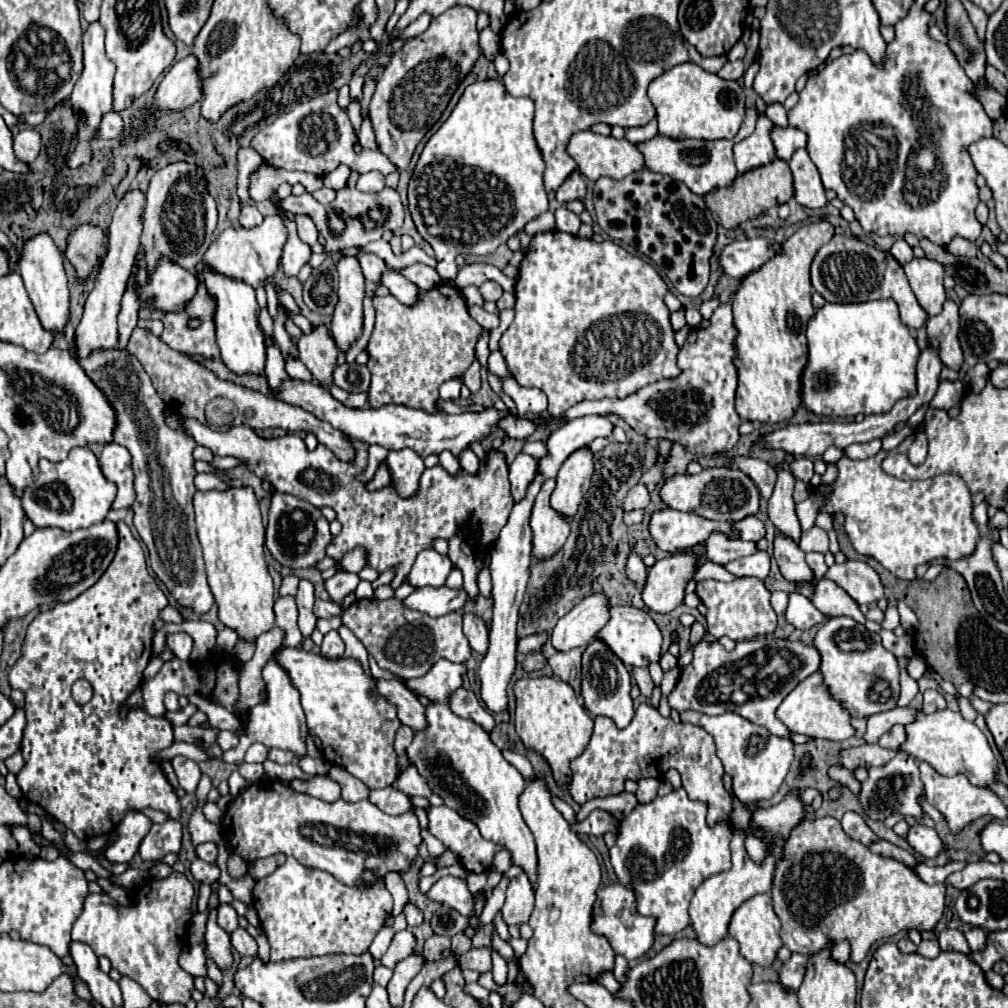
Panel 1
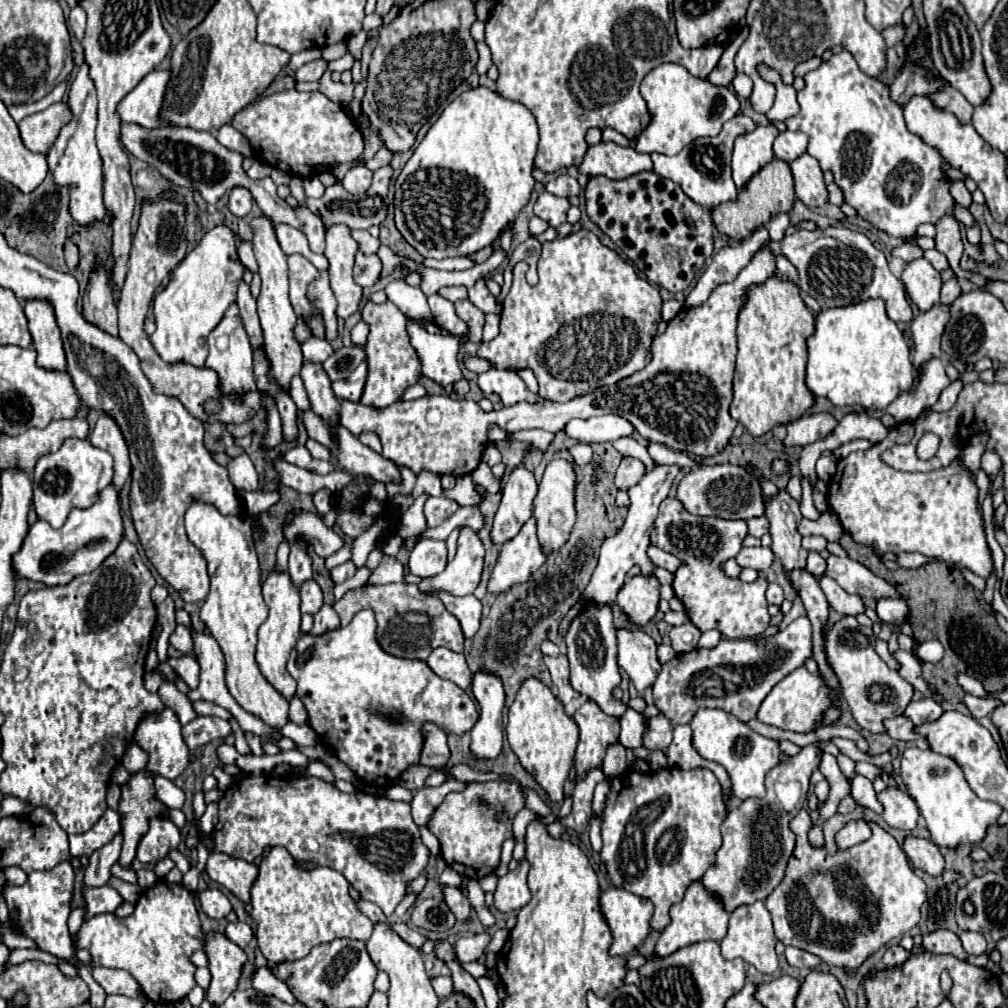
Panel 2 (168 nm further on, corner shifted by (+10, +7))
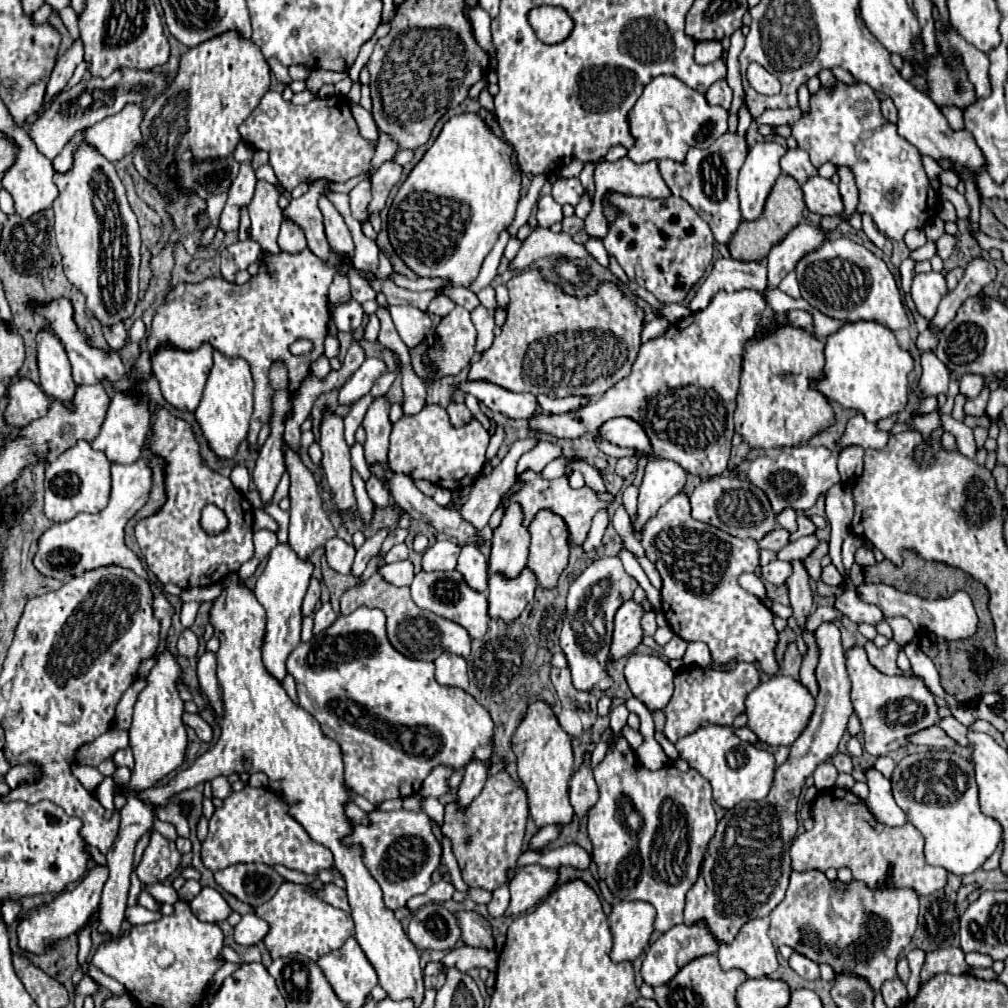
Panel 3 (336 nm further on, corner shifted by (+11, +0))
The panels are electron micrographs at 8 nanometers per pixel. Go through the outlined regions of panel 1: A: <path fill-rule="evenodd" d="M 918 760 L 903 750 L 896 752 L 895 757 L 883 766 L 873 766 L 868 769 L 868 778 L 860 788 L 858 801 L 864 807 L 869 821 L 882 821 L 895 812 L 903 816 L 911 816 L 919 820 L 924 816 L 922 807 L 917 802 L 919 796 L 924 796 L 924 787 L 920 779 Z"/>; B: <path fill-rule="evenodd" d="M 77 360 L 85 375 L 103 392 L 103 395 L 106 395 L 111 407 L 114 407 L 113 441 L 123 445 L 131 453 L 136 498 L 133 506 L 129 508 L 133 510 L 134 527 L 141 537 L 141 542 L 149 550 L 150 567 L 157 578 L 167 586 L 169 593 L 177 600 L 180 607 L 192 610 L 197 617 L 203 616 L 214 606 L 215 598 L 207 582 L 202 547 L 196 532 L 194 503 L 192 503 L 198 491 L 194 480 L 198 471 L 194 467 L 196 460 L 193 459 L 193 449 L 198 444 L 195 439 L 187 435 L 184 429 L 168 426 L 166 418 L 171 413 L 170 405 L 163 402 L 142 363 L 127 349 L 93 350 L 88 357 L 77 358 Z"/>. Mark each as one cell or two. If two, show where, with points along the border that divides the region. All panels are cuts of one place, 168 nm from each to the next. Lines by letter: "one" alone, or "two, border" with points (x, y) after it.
A: one
B: one

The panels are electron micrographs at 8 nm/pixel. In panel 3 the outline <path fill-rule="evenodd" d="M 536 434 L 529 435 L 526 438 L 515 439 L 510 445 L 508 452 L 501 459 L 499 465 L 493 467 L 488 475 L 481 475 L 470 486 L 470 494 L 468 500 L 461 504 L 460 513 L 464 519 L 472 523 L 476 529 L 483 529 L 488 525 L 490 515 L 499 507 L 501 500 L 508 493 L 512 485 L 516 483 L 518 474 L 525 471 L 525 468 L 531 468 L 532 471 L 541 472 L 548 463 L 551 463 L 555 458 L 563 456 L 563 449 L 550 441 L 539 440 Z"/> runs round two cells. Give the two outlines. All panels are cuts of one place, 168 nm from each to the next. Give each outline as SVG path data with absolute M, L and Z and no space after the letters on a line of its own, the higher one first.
M536 434L515 439L499 465L493 467L488 475L481 475L470 486L468 500L461 504L460 513L476 529L488 525L490 515L499 507L501 500L517 480L517 463L520 457L538 445Z
M539 440L534 449L524 453L517 463L517 474L525 471L525 468L531 468L532 471L541 472L548 463L555 458L563 456L563 449L550 441Z

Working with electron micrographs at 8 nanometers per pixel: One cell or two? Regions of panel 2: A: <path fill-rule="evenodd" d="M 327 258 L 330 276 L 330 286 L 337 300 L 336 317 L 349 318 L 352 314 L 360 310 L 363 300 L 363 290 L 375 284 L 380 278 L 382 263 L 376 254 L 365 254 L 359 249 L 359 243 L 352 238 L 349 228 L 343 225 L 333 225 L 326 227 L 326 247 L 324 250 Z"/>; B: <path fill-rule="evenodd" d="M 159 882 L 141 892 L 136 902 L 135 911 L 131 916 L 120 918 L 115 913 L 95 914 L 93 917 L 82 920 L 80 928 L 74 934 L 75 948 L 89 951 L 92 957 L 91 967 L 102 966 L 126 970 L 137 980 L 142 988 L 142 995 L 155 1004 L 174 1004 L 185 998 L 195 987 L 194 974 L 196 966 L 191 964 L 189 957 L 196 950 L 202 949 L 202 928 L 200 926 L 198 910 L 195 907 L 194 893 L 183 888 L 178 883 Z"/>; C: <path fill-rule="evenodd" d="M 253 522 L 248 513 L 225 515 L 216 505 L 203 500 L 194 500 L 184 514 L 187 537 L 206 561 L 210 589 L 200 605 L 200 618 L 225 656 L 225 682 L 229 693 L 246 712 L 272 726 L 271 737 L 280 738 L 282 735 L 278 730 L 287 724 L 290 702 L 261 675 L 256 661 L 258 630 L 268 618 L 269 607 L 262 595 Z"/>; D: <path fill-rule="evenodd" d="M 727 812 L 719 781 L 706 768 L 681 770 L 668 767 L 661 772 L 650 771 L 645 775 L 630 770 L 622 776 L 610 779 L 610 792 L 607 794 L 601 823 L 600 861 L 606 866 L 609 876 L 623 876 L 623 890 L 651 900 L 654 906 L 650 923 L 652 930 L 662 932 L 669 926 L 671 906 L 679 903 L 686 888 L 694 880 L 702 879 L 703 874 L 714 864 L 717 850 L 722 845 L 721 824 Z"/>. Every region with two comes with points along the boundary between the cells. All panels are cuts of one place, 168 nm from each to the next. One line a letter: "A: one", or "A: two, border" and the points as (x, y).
A: two, border (358, 248), (354, 253), (351, 275), (363, 289)
B: one
C: one
D: one

